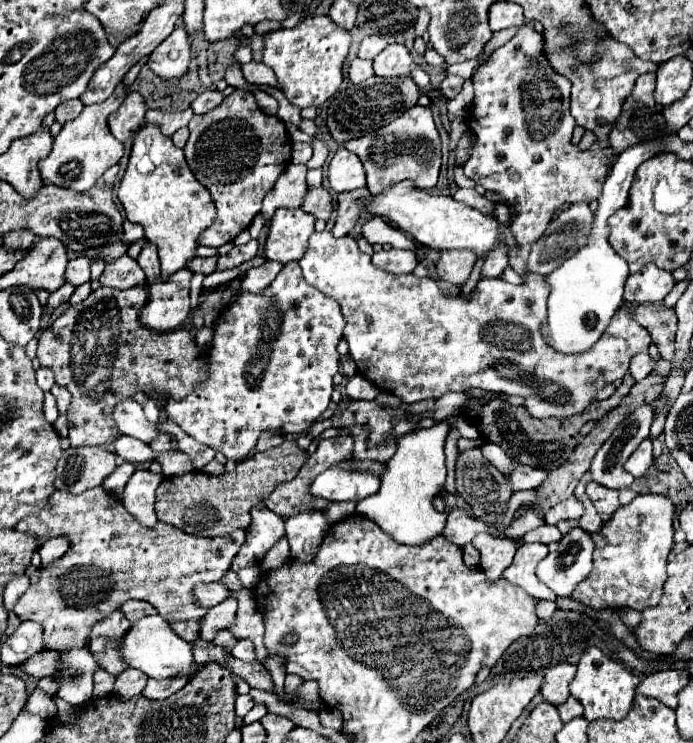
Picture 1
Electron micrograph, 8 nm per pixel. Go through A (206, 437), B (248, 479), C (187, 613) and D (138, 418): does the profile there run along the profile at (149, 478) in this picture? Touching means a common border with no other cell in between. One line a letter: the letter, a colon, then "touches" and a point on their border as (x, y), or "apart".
A: apart
B: touches (155, 498)
C: touches (135, 517)
D: apart

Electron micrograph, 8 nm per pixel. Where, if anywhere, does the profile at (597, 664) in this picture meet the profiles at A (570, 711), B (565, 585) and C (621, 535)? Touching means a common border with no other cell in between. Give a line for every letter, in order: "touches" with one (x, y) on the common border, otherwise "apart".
A: touches (578, 701)
B: apart
C: apart

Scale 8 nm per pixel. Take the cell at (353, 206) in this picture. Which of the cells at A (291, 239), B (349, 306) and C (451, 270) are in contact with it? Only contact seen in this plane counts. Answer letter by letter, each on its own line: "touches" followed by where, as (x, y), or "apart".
A: apart
B: touches (337, 237)
C: apart

